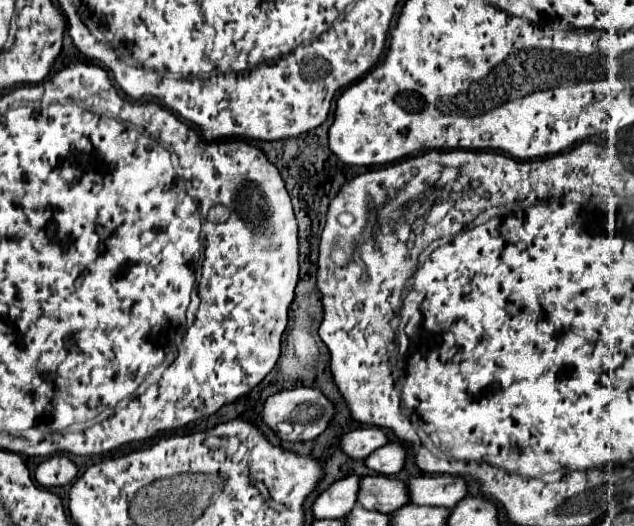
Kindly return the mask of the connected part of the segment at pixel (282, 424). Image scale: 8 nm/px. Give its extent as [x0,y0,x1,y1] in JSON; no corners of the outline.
[261,386,333,442]

